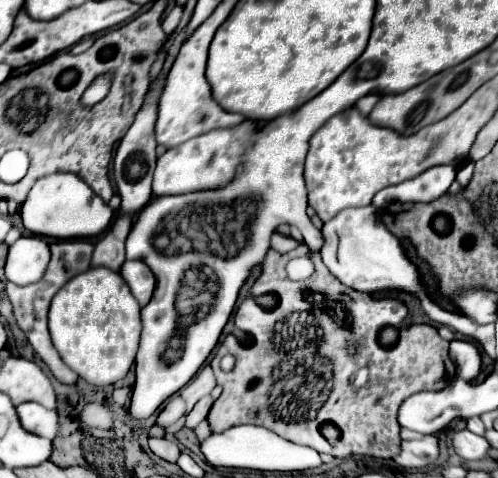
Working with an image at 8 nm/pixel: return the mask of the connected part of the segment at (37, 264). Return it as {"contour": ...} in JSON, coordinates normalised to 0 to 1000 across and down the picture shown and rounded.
{"contour":[[[42,496],[18,517],[10,571],[30,596],[74,592],[98,554],[98,513],[82,496]]]}

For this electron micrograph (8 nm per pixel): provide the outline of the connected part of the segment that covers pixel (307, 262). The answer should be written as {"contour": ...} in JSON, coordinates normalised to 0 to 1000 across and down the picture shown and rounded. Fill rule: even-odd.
{"contour":[[[612,536],[602,544],[580,548],[574,559],[578,579],[588,588],[608,588],[616,579],[624,579],[631,569],[631,554],[620,536]]]}

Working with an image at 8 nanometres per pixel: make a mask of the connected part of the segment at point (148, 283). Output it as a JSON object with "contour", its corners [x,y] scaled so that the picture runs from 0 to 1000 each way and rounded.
{"contour":[[[251,546],[243,559],[243,575],[255,588],[263,613],[279,630],[283,642],[291,642],[307,617],[311,605],[311,575],[287,546]]]}

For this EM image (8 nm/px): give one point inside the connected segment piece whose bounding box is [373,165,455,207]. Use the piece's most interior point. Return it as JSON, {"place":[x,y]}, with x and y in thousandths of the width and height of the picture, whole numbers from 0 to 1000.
{"place":[859,389]}

